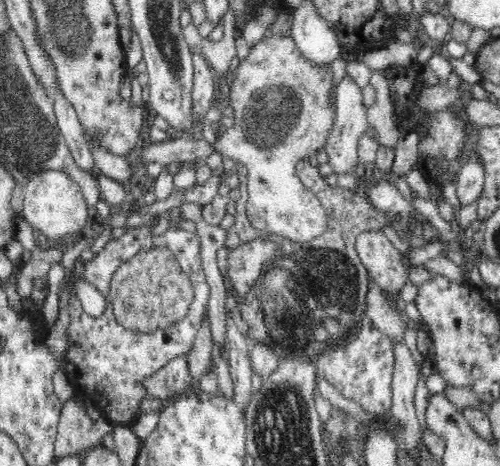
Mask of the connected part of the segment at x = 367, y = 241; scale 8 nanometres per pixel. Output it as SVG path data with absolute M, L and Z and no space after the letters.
M380 230L356 234L356 252L369 276L388 293L398 293L408 283L408 267L402 253Z

